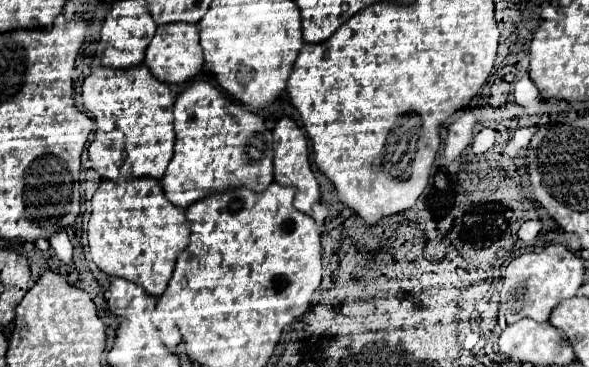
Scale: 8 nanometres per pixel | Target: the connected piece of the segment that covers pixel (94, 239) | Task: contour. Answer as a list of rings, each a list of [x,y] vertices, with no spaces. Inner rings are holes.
[[[143,177],[135,181],[123,181],[123,183],[101,181],[99,189],[91,199],[91,219],[89,219],[87,233],[89,233],[87,239],[89,239],[91,257],[103,273],[107,273],[109,277],[123,277],[131,283],[141,285],[149,295],[161,297],[173,275],[179,253],[189,245],[191,229],[185,219],[185,211],[175,209],[175,205],[167,201],[159,181]]]

